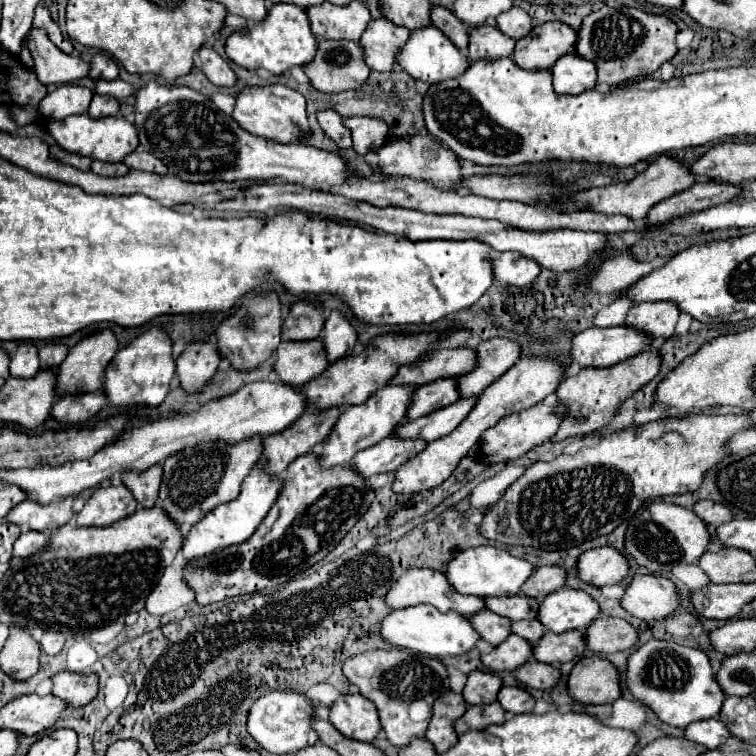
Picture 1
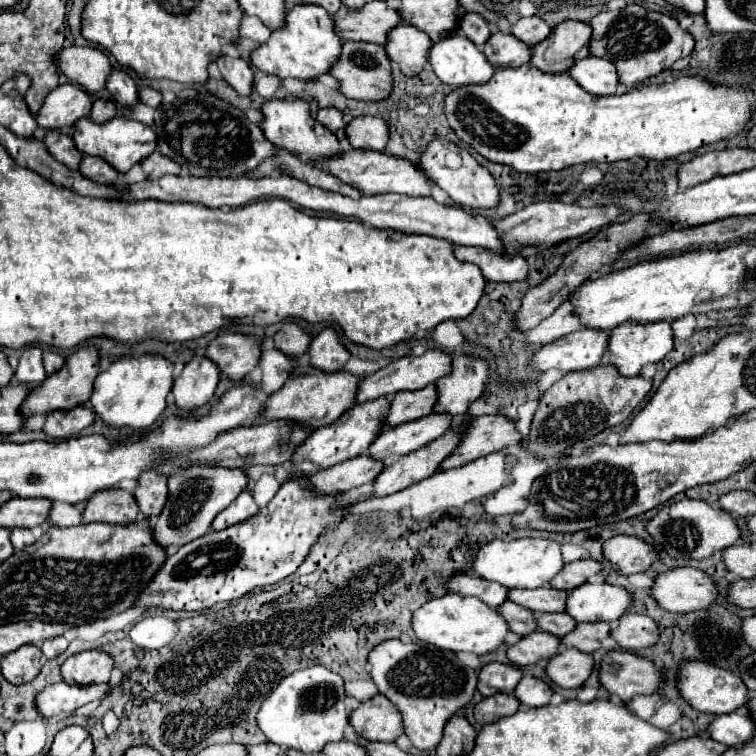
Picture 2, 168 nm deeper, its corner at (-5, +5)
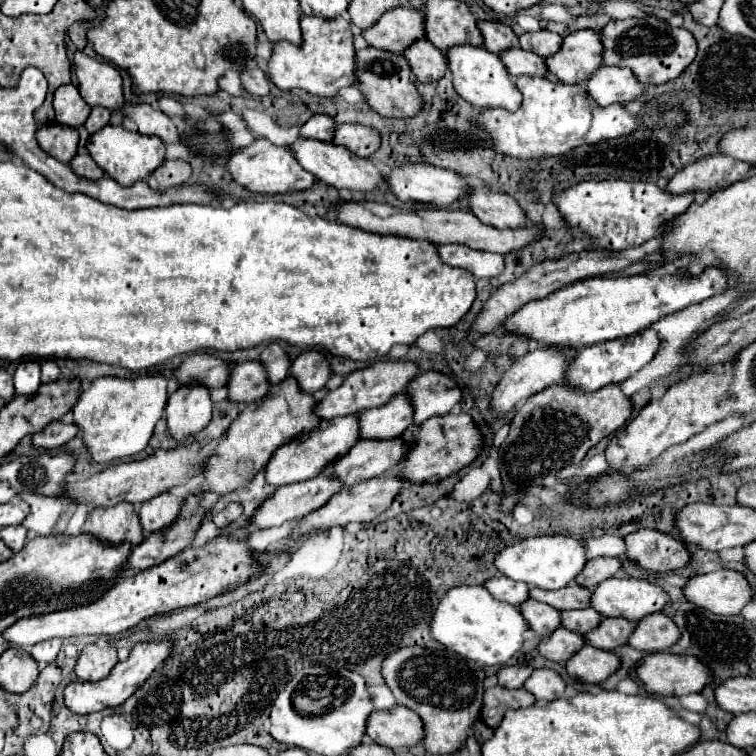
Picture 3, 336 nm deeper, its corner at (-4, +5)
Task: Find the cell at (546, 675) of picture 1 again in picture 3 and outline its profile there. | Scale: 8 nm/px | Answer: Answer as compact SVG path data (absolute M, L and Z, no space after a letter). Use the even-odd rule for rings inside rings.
M585 645L577 655L567 661L567 671L571 677L585 683L603 683L613 675L621 665L619 655L613 651L603 651L591 645Z

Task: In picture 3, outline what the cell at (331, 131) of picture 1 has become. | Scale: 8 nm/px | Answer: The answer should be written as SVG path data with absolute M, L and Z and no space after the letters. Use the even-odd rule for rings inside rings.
M313 115L305 125L301 125L299 135L305 139L317 139L317 141L331 141L335 131L335 121L329 115Z

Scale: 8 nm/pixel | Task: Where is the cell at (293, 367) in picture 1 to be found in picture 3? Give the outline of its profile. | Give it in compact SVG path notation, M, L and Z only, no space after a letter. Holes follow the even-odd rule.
M259 361L237 363L231 369L227 389L227 399L235 403L251 403L263 399L269 387L267 381L263 381L263 367L259 367Z

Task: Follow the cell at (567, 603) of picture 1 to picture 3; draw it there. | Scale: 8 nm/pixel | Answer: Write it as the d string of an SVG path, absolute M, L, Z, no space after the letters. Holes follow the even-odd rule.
M611 577L603 581L591 597L591 607L603 617L643 619L661 611L669 603L669 595L645 579Z

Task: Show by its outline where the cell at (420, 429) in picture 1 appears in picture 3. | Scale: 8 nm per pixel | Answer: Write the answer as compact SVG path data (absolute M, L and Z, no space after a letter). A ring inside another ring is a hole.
M389 439L383 443L355 443L343 457L339 457L329 475L339 479L345 487L355 485L357 481L367 481L373 477L385 475L403 459L407 453L407 445L403 439Z

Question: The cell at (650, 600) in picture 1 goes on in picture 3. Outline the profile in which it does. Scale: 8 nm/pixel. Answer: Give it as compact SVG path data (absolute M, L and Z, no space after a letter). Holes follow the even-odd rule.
M731 569L697 575L683 591L691 603L719 615L739 615L755 595L745 575Z

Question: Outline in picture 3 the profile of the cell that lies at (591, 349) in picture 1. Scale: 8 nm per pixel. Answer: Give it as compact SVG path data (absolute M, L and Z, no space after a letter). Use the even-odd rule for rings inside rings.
M551 347L551 351L535 349L535 351L527 353L527 357L515 359L515 363L503 373L501 381L497 383L497 387L493 389L493 395L489 399L493 417L501 417L501 419L507 417L513 409L517 409L531 395L543 391L549 385L559 383L559 379L563 379L563 367L567 365L567 359L573 359L573 357L575 357L575 351L555 351L555 347Z

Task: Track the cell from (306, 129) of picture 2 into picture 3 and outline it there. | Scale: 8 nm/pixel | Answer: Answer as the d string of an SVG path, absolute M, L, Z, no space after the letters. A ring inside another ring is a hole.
M299 137L293 145L291 151L295 153L295 157L299 159L299 163L313 173L317 179L321 179L323 183L335 187L335 189L351 189L351 191L375 191L381 189L383 185L387 185L385 173L371 163L371 159L363 159L357 155L351 155L351 151L347 151L345 147L333 145L333 143L319 143L317 139L303 139Z

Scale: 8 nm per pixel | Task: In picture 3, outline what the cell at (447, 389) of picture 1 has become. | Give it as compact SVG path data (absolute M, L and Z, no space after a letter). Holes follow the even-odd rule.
M405 395L391 399L383 407L361 411L359 415L359 439L395 439L407 425L413 423L411 403Z

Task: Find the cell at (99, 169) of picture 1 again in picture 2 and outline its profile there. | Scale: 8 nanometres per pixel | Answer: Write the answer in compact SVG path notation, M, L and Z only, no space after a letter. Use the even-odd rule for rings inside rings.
M84 155L82 163L80 163L80 173L86 175L88 179L92 179L92 181L98 181L98 183L114 183L118 179L118 175L120 175L104 159L90 157L90 155Z

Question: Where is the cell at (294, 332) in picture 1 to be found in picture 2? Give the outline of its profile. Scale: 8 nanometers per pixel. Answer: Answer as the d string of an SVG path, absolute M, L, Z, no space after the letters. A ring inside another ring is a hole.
M286 321L282 325L282 329L274 335L274 343L280 351L284 351L286 355L294 355L300 357L308 351L312 341L312 335L306 333L300 325L296 325L294 321Z

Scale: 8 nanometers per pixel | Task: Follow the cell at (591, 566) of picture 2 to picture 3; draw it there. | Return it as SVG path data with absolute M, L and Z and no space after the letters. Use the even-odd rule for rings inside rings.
M595 557L587 561L587 567L583 573L579 573L581 579L577 579L577 583L587 589L595 589L601 581L613 577L619 569L621 569L619 557Z

